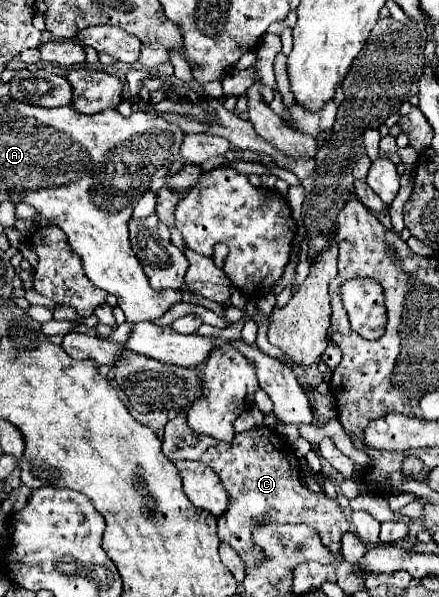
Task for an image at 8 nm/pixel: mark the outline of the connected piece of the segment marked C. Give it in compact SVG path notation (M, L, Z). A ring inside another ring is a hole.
M181 412L165 426L163 454L169 460L189 458L195 462L203 462L215 470L231 498L229 510L217 522L219 538L231 544L247 566L265 560L261 548L257 548L251 540L251 530L255 526L273 522L307 524L319 532L323 544L331 552L341 550L341 536L351 530L337 500L331 500L325 494L315 494L305 486L291 444L283 436L275 434L273 428L261 426L245 430L235 434L231 442L219 442L211 436L195 434L185 422L185 412Z

